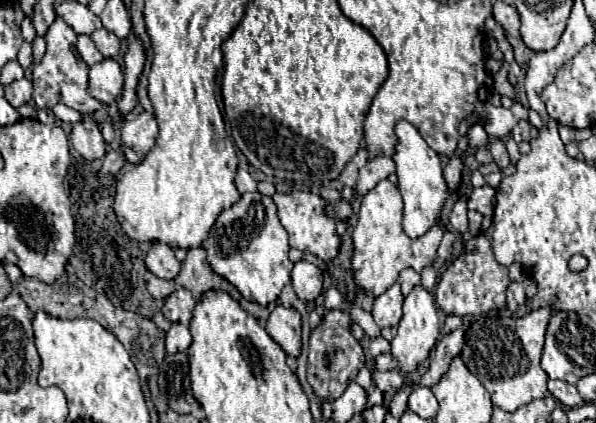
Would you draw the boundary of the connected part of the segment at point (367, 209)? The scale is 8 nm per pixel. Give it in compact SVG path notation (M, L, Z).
M381 180L371 192L363 196L359 222L353 230L353 280L359 288L363 288L369 296L383 294L389 286L397 282L397 274L403 268L413 268L421 272L423 266L431 264L435 258L435 250L443 238L443 224L435 222L423 236L409 238L401 228L403 218L403 200L399 188L391 180Z

